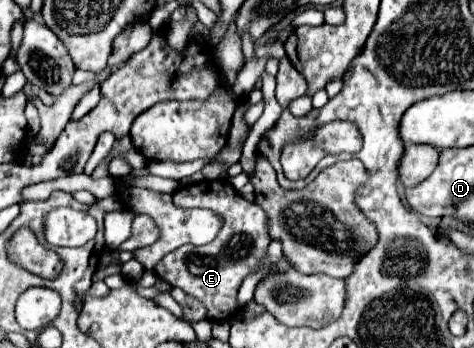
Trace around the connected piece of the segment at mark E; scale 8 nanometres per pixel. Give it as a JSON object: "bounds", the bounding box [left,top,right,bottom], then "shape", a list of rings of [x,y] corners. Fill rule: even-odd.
{"bounds":[153,180,271,322],"shape":[[[201,180],[181,186],[177,192],[173,192],[173,204],[179,208],[209,208],[223,218],[223,226],[211,244],[179,246],[177,250],[165,254],[153,272],[171,286],[177,286],[183,292],[199,298],[209,310],[209,320],[227,322],[235,316],[237,290],[243,278],[259,266],[271,242],[267,234],[267,214],[255,202],[247,202],[225,180]]]}

